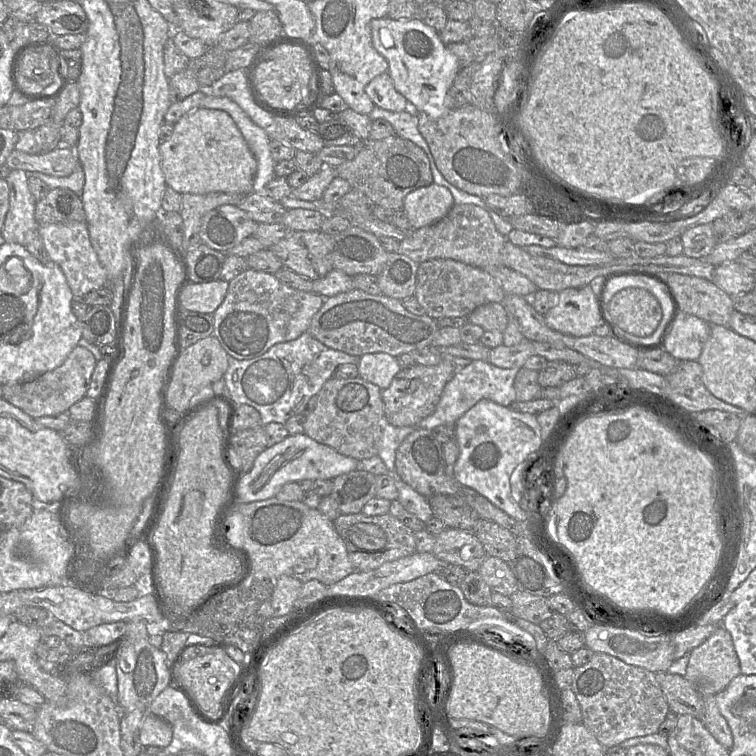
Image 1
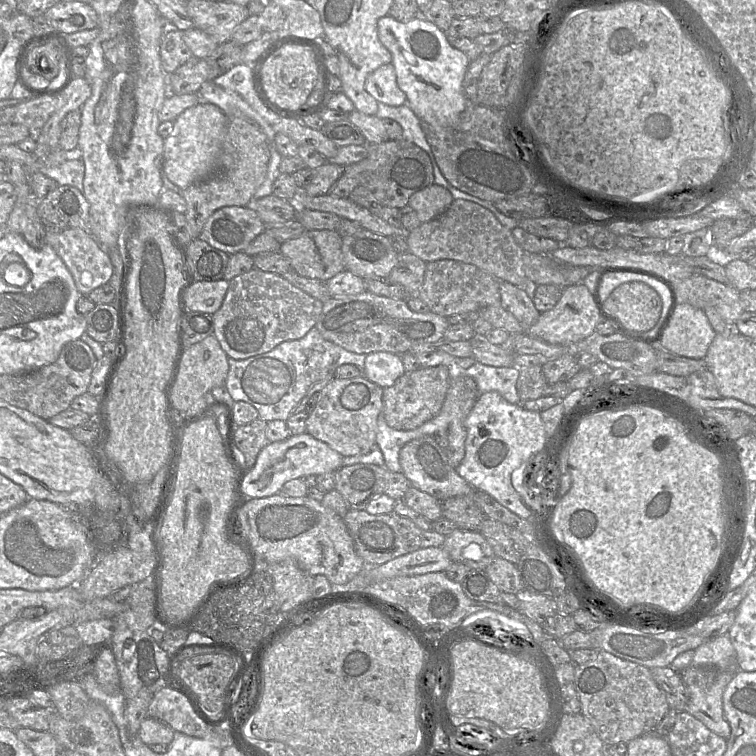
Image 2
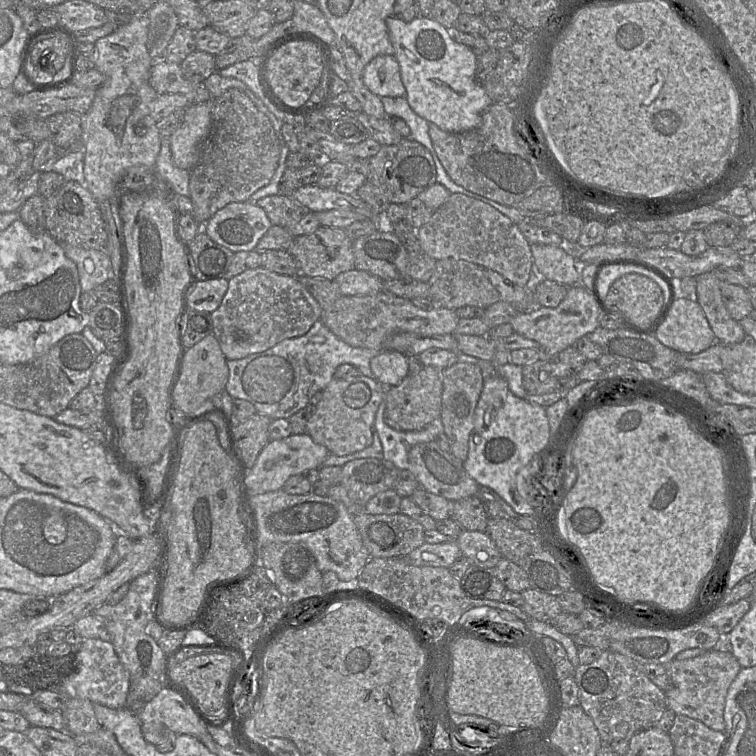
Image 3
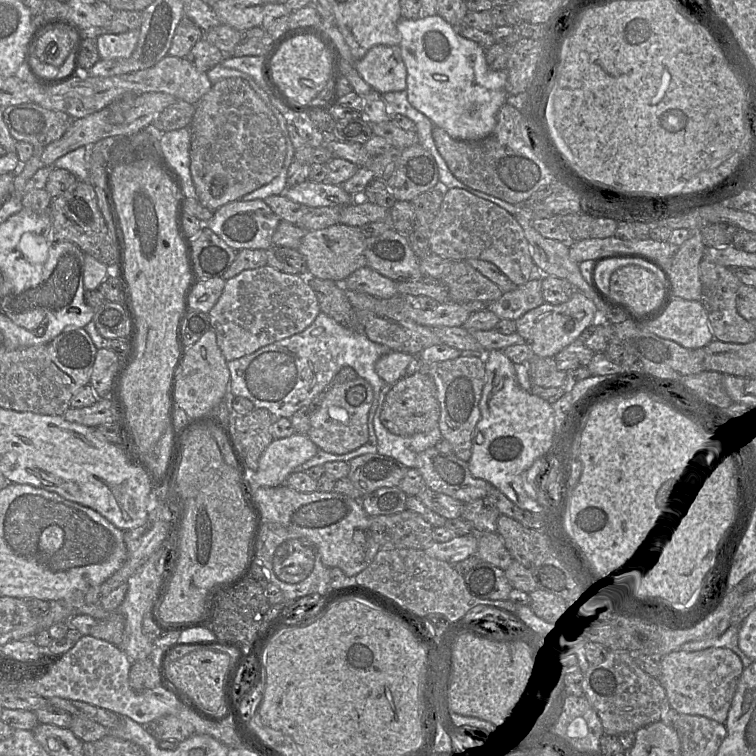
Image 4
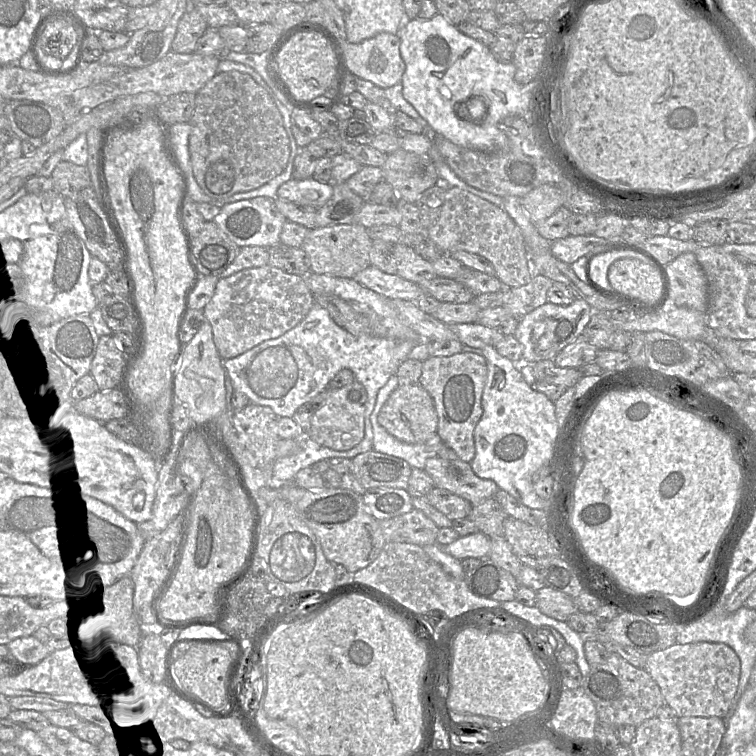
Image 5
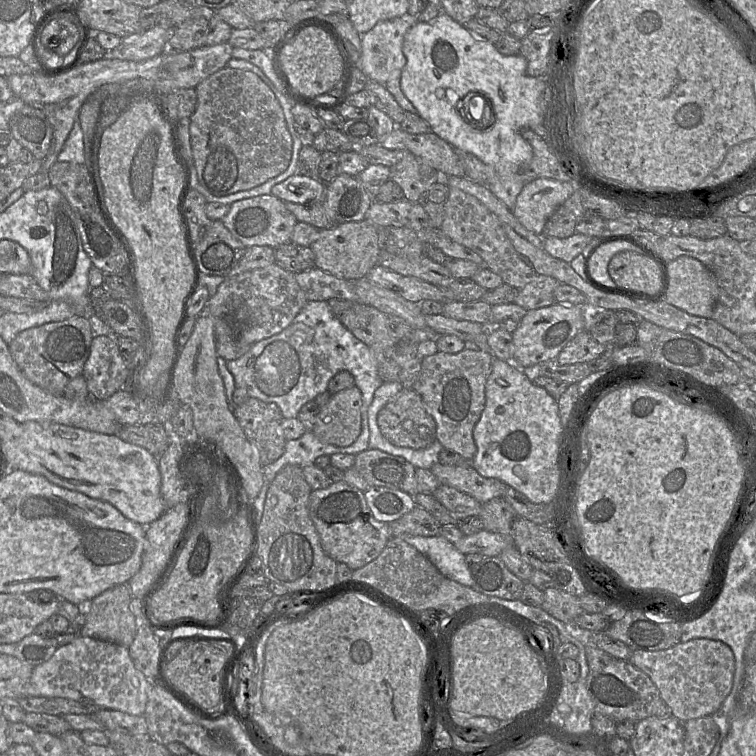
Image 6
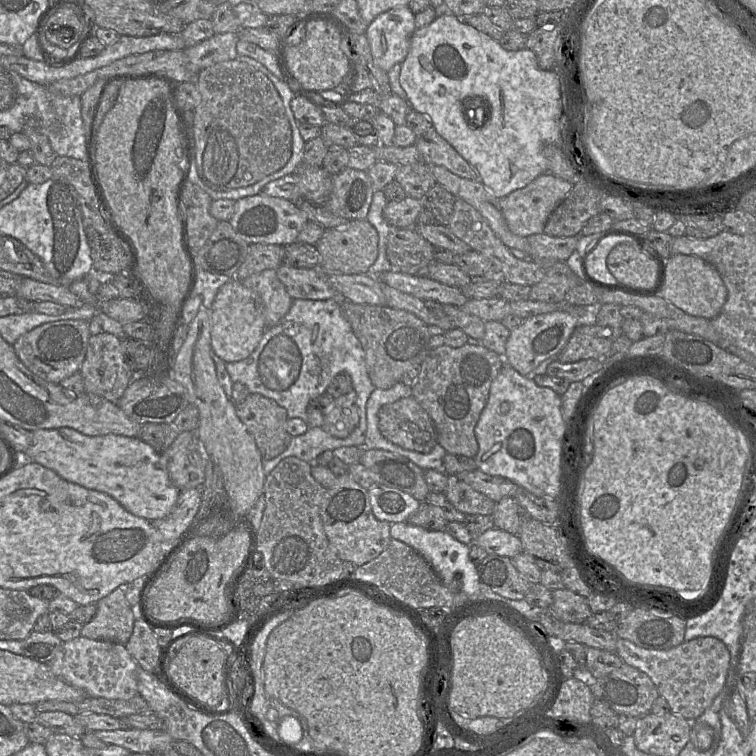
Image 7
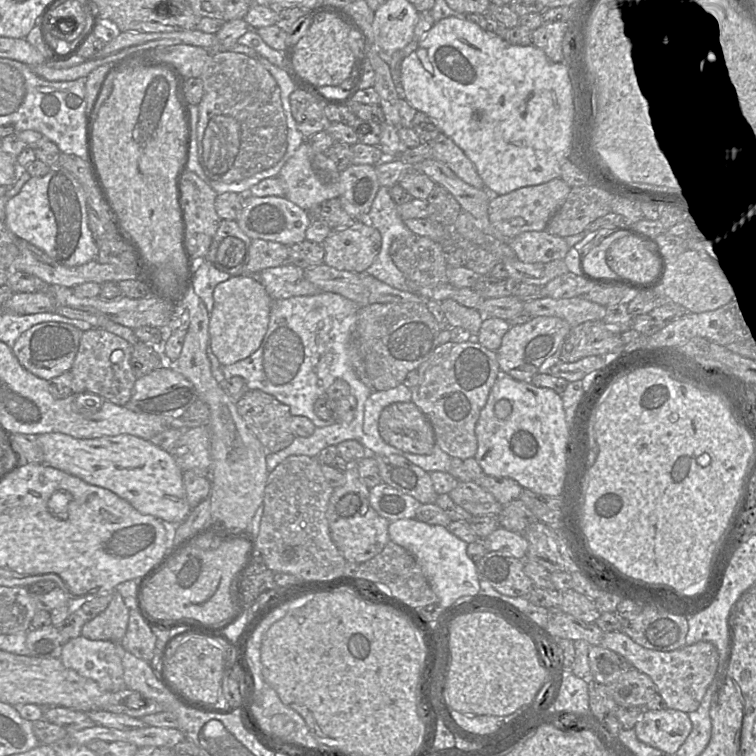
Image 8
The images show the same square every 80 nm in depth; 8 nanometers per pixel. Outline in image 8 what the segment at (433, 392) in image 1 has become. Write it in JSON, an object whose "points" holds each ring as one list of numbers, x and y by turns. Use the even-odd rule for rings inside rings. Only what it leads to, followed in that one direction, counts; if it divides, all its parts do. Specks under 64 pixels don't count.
{"points":[[412,402,389,404,380,413,378,430,390,446,412,454,429,454,435,445,433,427]]}

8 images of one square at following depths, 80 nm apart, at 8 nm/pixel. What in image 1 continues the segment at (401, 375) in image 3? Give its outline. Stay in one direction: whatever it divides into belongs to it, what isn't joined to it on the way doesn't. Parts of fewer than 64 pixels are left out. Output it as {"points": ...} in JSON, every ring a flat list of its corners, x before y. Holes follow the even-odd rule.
{"points":[[370,353,360,357,358,363,359,377,387,389,393,378,400,372,401,367,396,357,388,353]]}

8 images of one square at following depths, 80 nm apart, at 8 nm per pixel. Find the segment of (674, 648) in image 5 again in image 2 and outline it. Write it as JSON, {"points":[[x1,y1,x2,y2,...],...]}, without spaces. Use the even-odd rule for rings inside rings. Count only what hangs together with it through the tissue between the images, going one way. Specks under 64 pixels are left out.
{"points":[[692,665,679,672,688,693,686,712,726,740,731,729,724,717,722,696,735,673]]}

